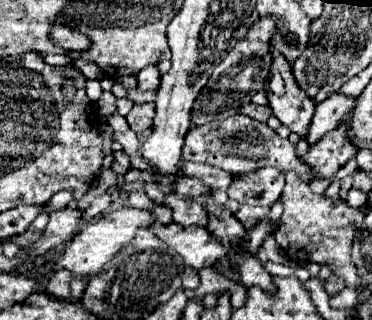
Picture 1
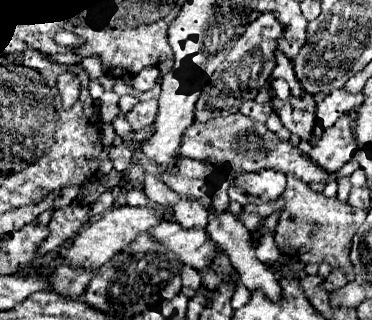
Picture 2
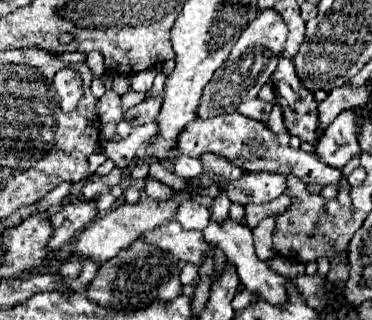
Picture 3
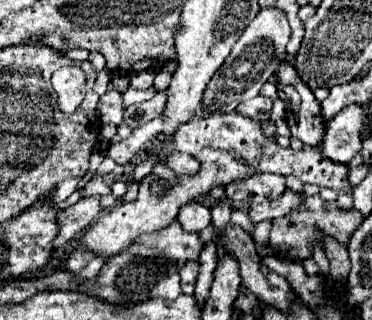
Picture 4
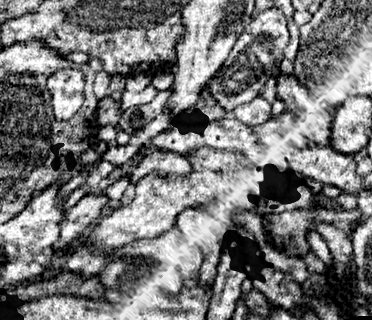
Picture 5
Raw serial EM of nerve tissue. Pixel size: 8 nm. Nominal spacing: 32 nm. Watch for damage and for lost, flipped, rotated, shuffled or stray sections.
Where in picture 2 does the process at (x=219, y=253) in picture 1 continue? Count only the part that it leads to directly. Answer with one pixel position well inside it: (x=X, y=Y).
(x=193, y=248)

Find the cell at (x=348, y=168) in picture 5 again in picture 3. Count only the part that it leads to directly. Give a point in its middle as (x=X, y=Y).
(x=244, y=141)

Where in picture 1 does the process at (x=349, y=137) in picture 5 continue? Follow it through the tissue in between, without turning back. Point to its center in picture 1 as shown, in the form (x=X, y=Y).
(x=335, y=150)

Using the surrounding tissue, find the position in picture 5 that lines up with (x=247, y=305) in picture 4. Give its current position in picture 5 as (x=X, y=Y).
(x=251, y=301)

